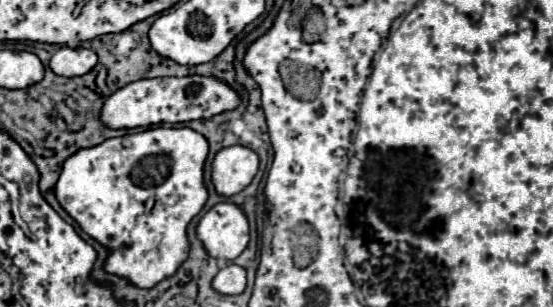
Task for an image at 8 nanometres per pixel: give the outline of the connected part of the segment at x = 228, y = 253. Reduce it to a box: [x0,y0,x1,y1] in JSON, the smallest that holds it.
[197,202,249,260]

